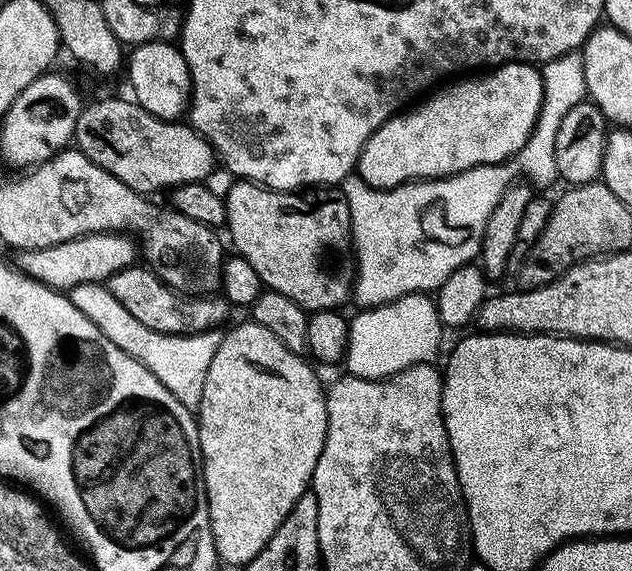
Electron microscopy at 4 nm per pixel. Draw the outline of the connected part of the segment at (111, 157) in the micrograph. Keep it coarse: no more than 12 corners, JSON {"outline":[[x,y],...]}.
{"outline":[[128,100],[80,109],[75,147],[130,190],[199,184],[215,150]]}

